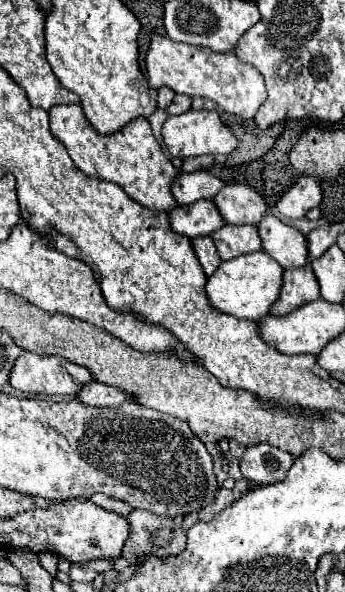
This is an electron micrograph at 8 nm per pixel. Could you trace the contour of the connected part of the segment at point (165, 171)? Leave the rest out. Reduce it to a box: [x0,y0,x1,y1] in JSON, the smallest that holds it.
[48,104,180,212]

